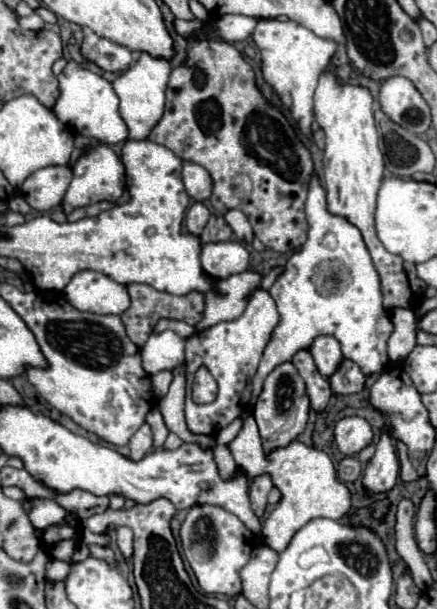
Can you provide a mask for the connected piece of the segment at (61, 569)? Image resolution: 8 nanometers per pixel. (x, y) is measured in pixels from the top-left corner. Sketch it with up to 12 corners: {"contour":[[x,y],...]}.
{"contour":[[50,560],[46,578],[66,580],[72,562]]}

